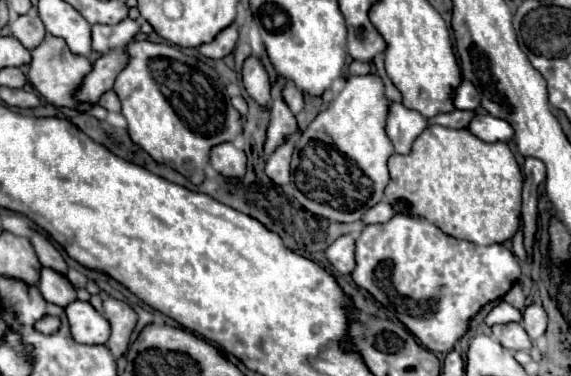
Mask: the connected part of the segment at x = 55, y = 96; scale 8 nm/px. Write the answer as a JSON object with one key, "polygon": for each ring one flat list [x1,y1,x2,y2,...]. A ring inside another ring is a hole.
{"polygon":[[46,34,46,38,42,40,42,44,32,50,32,62,30,62,28,80,30,80,30,84,36,88,36,92,38,92,48,104,86,110,88,106,76,104,76,102,72,100,72,92,82,84,82,78,84,78,90,70,92,70,92,64,90,64,88,58,82,58,80,54,70,54,70,48,66,46,66,42,62,42,62,38,54,38,52,34]]}

